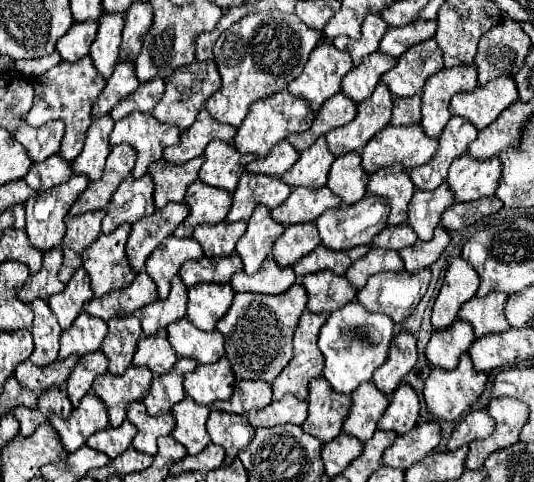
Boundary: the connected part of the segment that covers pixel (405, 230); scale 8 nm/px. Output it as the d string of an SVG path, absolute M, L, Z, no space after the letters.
M401 224L401 226L387 226L379 236L375 236L373 246L401 250L415 244L415 240L417 240L417 234L413 232L413 228L409 224Z

